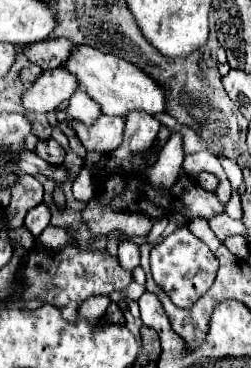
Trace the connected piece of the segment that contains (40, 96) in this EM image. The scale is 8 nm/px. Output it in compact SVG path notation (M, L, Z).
M65 67L43 71L43 75L23 93L23 107L31 113L49 113L59 109L79 89L77 77Z

